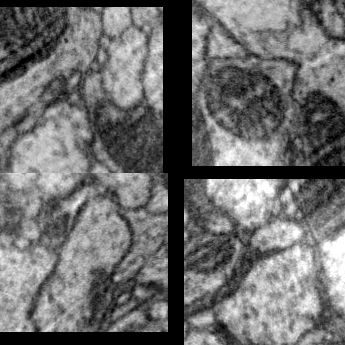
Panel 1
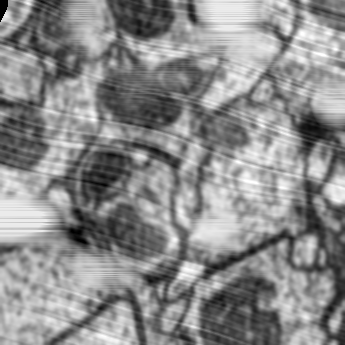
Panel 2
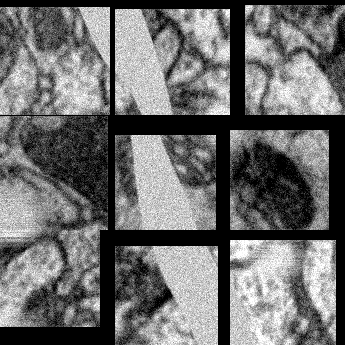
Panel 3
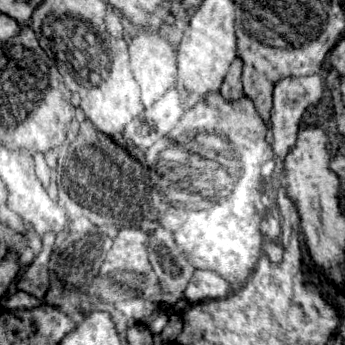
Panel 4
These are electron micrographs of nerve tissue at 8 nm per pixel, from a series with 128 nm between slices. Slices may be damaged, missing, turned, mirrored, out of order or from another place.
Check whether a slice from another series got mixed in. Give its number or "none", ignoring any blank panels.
none

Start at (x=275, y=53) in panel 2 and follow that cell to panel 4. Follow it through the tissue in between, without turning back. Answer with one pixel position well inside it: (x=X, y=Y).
(x=209, y=46)

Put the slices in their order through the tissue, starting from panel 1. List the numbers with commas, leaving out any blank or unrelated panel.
1, 3, 4, 2

